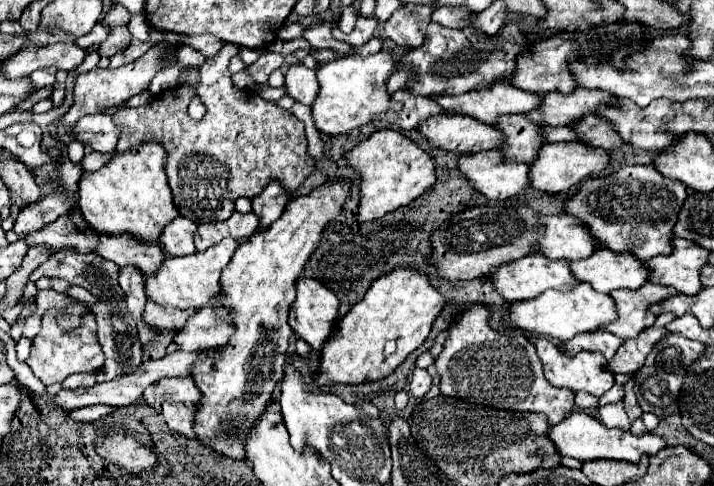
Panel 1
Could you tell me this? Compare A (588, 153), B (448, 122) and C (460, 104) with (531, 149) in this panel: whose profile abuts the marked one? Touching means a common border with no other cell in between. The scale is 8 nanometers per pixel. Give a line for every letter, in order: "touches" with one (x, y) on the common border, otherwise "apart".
A: touches (538, 153)
B: touches (503, 135)
C: touches (510, 114)

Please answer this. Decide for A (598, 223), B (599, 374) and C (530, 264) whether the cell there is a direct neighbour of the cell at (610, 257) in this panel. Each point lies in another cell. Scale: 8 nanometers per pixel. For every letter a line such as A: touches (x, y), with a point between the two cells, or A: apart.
A: touches (624, 251)
B: apart
C: touches (574, 273)

